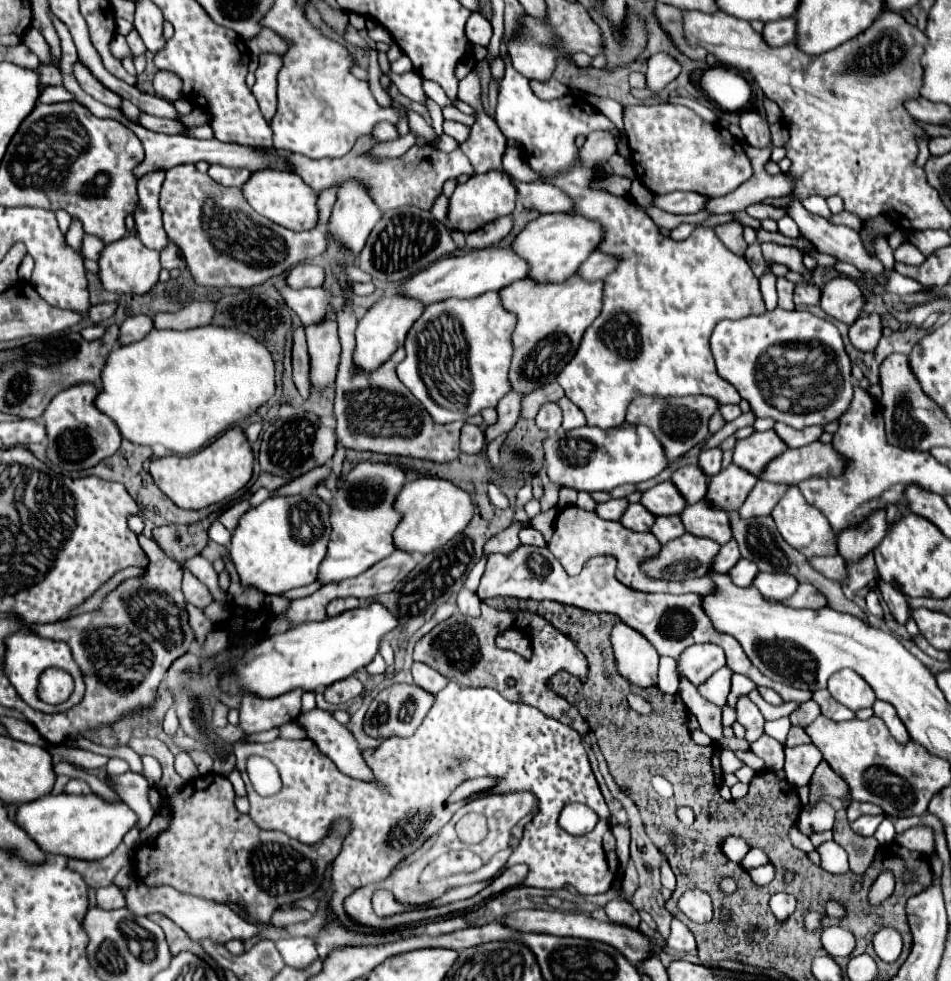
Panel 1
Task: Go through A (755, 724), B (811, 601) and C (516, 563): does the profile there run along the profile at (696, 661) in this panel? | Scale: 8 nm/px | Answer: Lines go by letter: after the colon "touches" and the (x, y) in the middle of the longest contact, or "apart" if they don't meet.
A: apart
B: apart
C: touches (708, 642)

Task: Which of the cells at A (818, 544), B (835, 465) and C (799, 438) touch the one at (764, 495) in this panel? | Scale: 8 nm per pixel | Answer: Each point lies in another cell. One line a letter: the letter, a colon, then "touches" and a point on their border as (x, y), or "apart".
A: touches (779, 499)
B: touches (773, 482)
C: apart

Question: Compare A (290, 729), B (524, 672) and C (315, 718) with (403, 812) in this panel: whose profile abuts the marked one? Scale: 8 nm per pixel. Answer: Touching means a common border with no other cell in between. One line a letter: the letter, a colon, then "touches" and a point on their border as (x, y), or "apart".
A: touches (292, 739)
B: touches (521, 703)
C: touches (340, 770)

